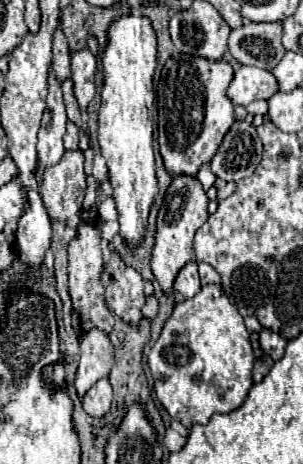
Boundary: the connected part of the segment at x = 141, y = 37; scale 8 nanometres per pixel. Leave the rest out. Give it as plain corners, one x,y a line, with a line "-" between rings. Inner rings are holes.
123,16
109,28
109,42
103,52
103,92
101,92
101,106
99,106
99,148
101,156
107,160
109,182
113,186
113,200
117,206
117,220
119,220
119,236
133,248
133,244
141,244
151,204
159,192
157,176
155,176
155,154
153,154
153,72
157,66
157,38
149,18
137,16

